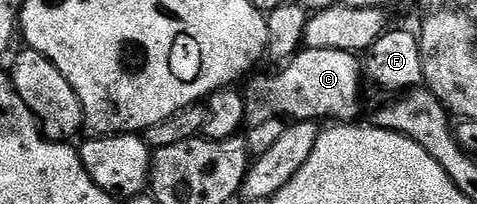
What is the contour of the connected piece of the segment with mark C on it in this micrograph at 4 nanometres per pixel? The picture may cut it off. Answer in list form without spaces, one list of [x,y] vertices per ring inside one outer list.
[[[303,47],[283,64],[286,65],[275,76],[258,76],[255,80],[245,81],[247,125],[253,126],[279,118],[289,118],[294,122],[322,122],[325,116],[331,116],[334,122],[354,122],[359,119],[364,68],[355,53]]]

